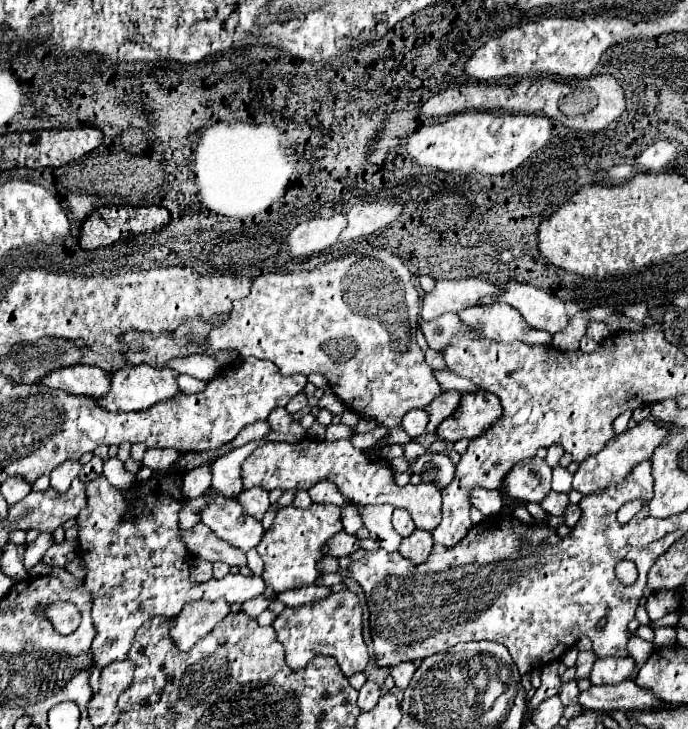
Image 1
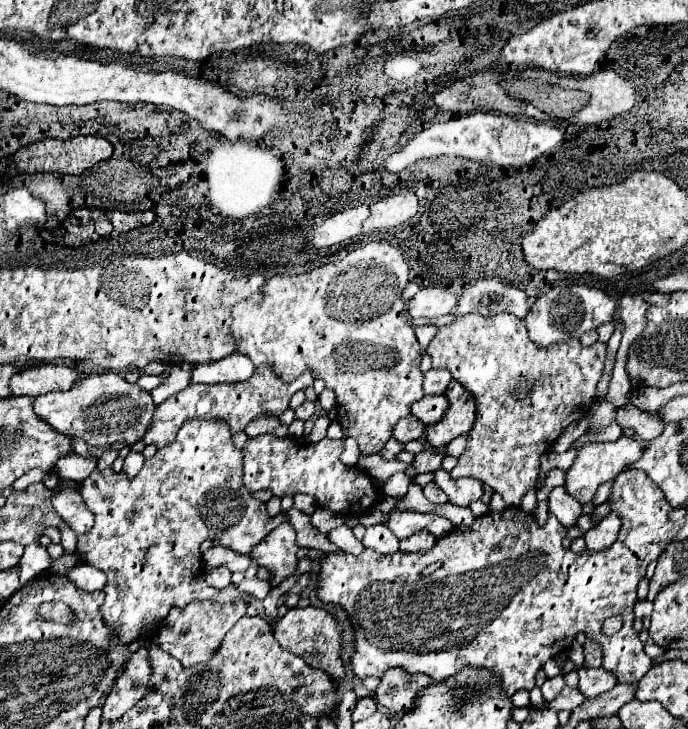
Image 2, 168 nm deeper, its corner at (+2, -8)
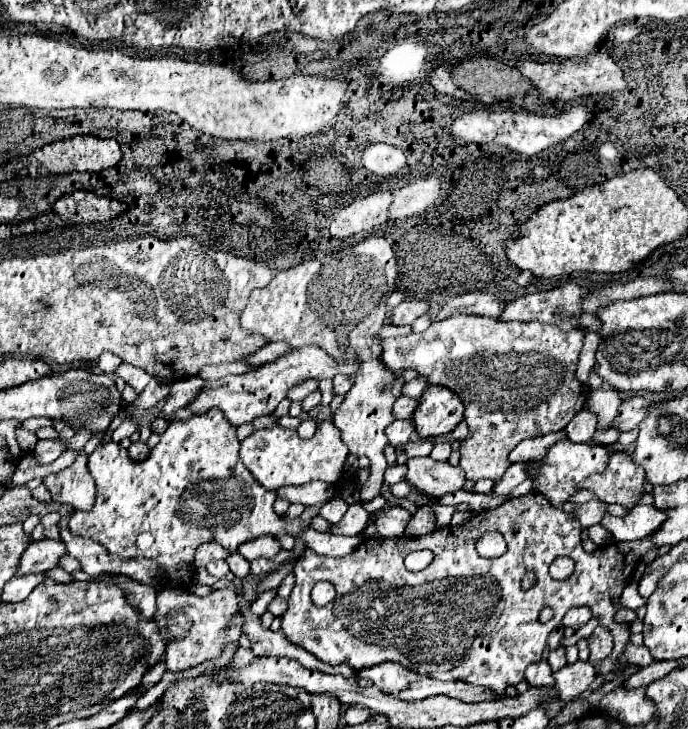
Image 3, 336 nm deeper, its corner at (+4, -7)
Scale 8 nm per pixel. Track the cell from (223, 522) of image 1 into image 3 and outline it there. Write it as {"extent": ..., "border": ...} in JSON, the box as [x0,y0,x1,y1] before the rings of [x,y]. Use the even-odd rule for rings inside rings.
{"extent":[69,408,361,586],"border":[[[211,408],[205,414],[191,416],[189,420],[173,420],[169,428],[161,434],[161,442],[143,462],[131,460],[121,444],[107,440],[99,444],[89,456],[89,472],[95,480],[97,500],[91,512],[73,512],[69,520],[71,532],[75,536],[85,536],[99,542],[109,550],[111,556],[145,556],[155,560],[157,564],[161,564],[163,584],[169,586],[189,586],[193,574],[185,572],[185,564],[193,562],[195,550],[205,542],[219,542],[223,544],[223,548],[235,552],[239,544],[251,538],[263,534],[273,536],[285,530],[295,538],[303,538],[307,548],[323,556],[347,556],[361,544],[361,536],[333,536],[327,532],[315,532],[313,528],[301,530],[299,522],[283,520],[283,516],[275,514],[273,502],[277,500],[277,492],[261,488],[261,484],[257,484],[251,472],[243,466],[239,458],[239,440],[235,436],[235,426],[229,424],[219,408]]]}

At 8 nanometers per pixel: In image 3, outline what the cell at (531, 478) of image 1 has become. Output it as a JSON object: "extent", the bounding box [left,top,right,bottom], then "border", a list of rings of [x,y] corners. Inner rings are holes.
{"extent":[569,498,607,528],"border":[[[593,498],[587,504],[571,504],[569,514],[575,516],[575,518],[579,518],[579,522],[581,522],[583,528],[591,528],[595,524],[601,524],[603,516],[607,514],[607,504],[601,502],[601,500],[597,500],[597,498]]]}

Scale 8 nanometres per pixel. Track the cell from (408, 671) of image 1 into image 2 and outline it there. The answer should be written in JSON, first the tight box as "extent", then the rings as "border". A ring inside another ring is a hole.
{"extent":[375,669,433,711],"border":[[[391,669],[381,677],[375,697],[391,711],[407,711],[419,689],[431,685],[433,679],[421,673],[407,673],[403,669]]]}

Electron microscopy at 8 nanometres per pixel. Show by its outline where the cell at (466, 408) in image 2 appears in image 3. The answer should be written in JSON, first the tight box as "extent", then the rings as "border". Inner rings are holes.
{"extent":[413,386,463,438],"border":[[[427,386],[425,392],[419,398],[419,406],[417,412],[413,412],[413,424],[415,424],[415,432],[421,438],[437,438],[437,436],[445,436],[449,434],[459,422],[463,420],[463,402],[459,400],[457,394],[453,394],[449,388],[445,386]]]}

